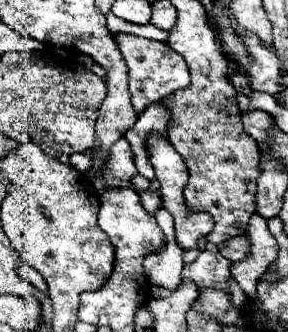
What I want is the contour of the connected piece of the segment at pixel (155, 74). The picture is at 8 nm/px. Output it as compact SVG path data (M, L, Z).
M120 34L116 42L128 64L132 106L138 116L146 110L146 106L170 96L174 90L182 90L190 84L190 74L188 74L186 62L174 50L170 50L170 46L166 42L138 38L138 36L130 36L130 34Z

